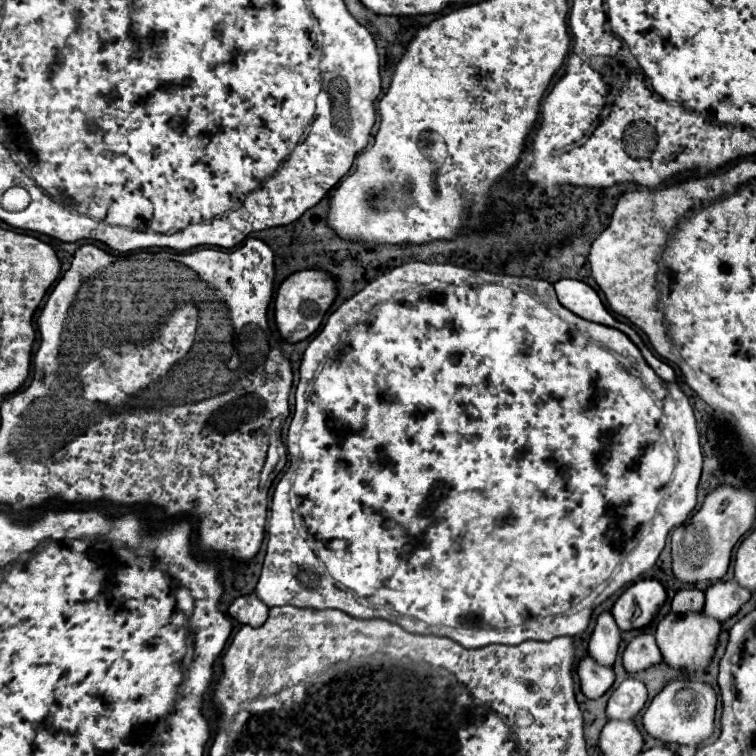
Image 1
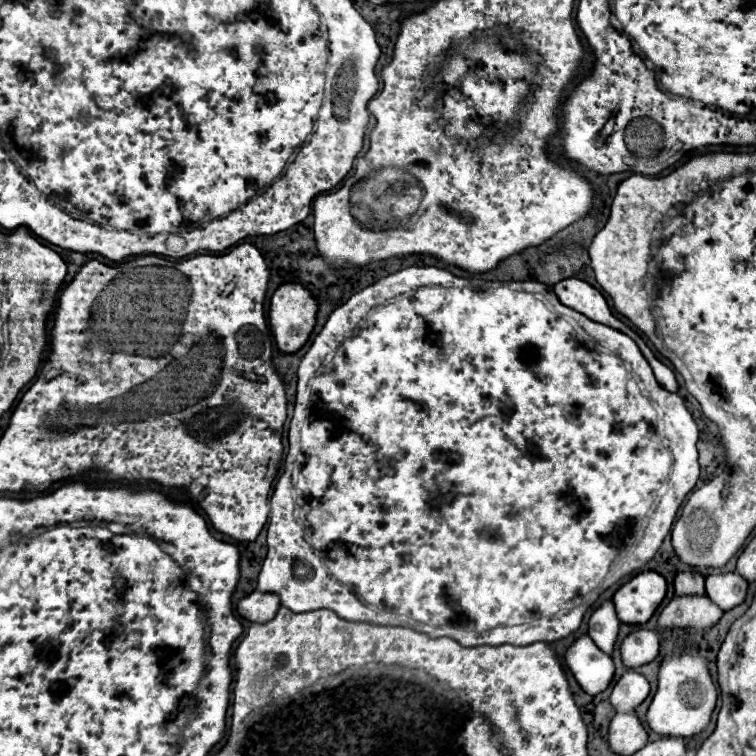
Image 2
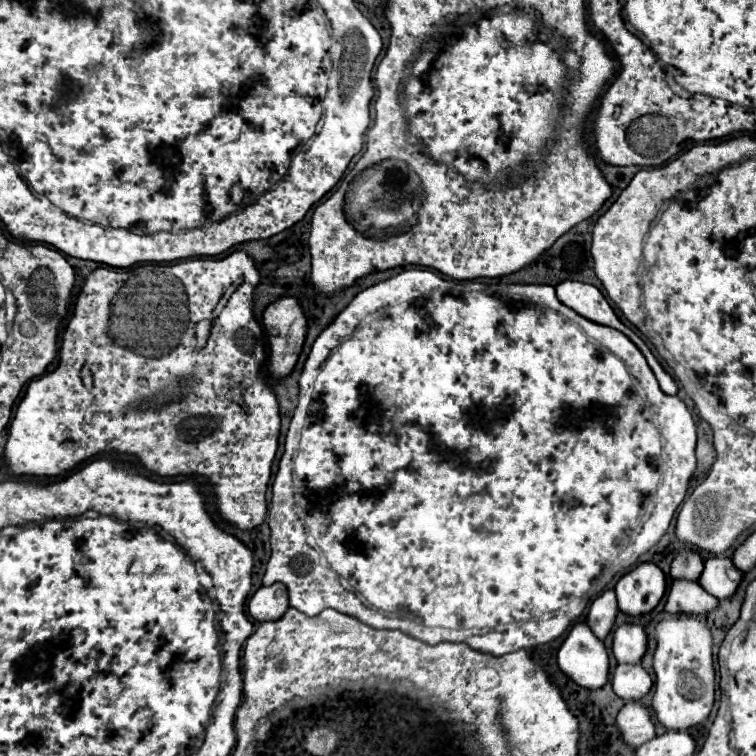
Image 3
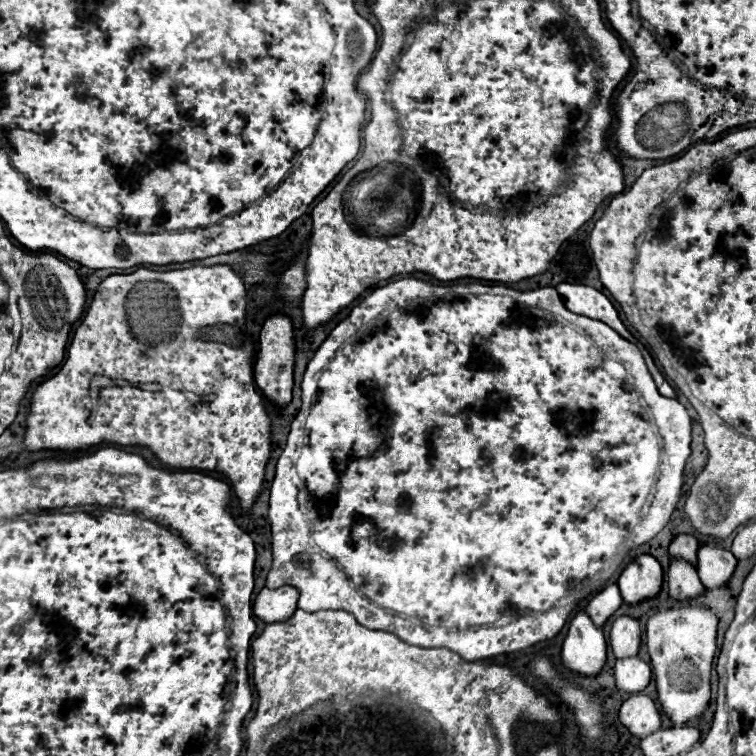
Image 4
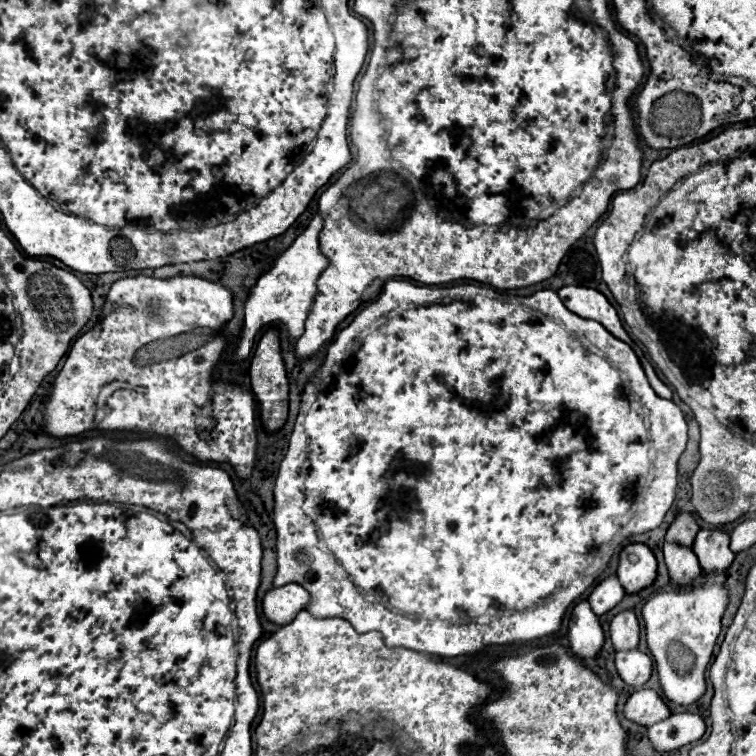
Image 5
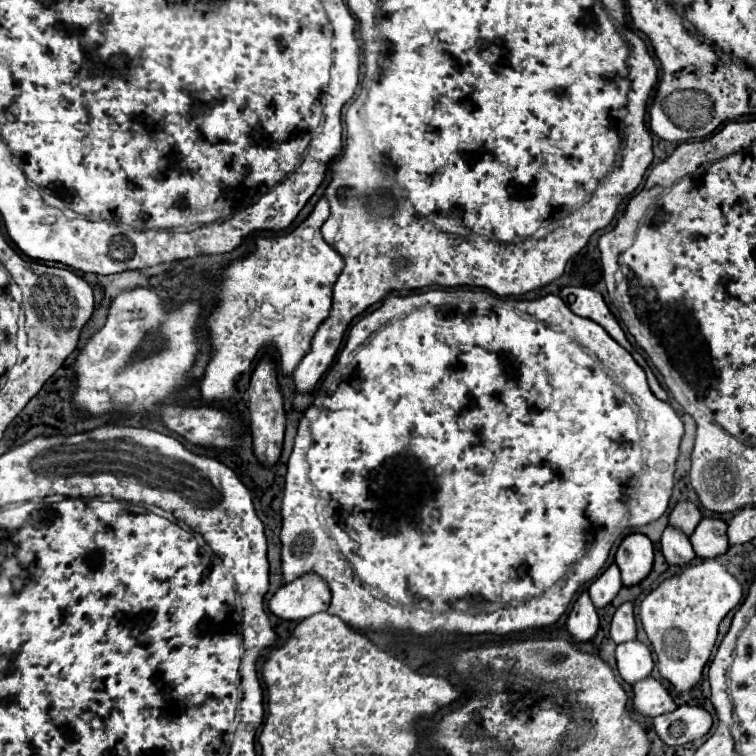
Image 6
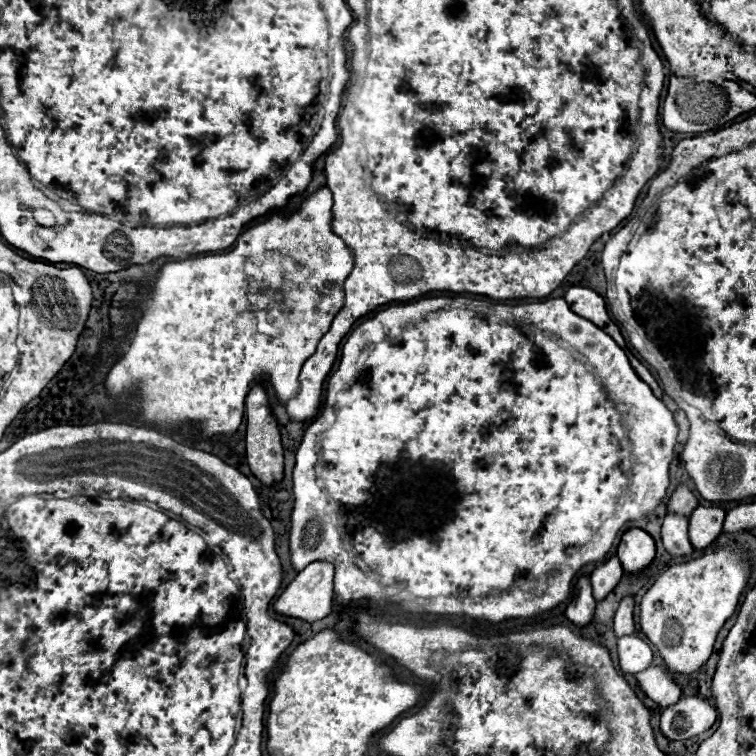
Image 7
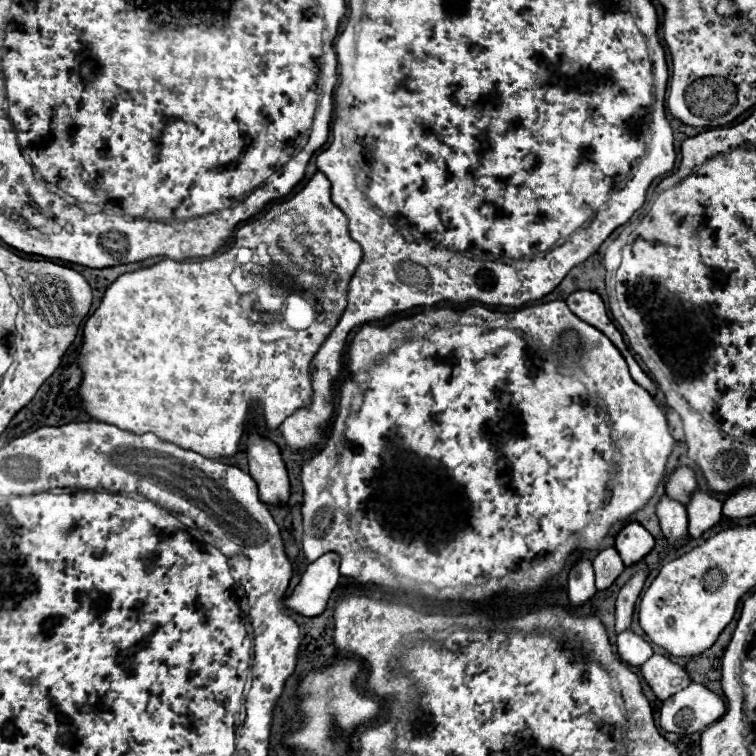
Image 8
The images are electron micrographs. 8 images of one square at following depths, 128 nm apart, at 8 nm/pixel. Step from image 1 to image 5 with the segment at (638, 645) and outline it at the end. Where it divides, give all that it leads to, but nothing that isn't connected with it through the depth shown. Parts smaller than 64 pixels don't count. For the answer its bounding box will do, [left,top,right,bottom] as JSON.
[610,610,640,650]

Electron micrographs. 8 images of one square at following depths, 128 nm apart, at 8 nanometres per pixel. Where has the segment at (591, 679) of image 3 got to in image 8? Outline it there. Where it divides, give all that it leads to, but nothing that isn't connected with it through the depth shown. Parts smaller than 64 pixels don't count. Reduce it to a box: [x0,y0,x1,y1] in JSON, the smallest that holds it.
[568,558,596,606]

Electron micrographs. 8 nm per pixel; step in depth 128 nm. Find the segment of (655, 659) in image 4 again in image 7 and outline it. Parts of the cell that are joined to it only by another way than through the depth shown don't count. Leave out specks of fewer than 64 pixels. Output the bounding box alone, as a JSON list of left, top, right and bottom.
[640,544,750,672]

